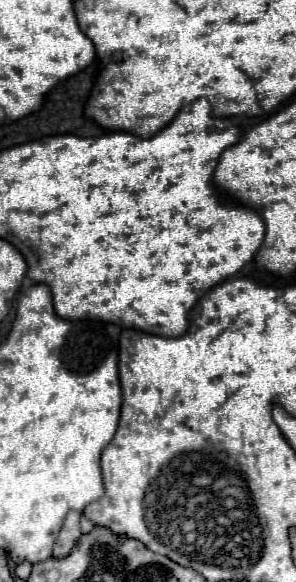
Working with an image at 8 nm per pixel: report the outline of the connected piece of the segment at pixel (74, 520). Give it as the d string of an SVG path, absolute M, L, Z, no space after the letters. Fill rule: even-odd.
M70 511L64 519L62 531L58 533L58 539L54 543L54 557L64 557L72 551L72 547L76 545L80 533L80 511Z

